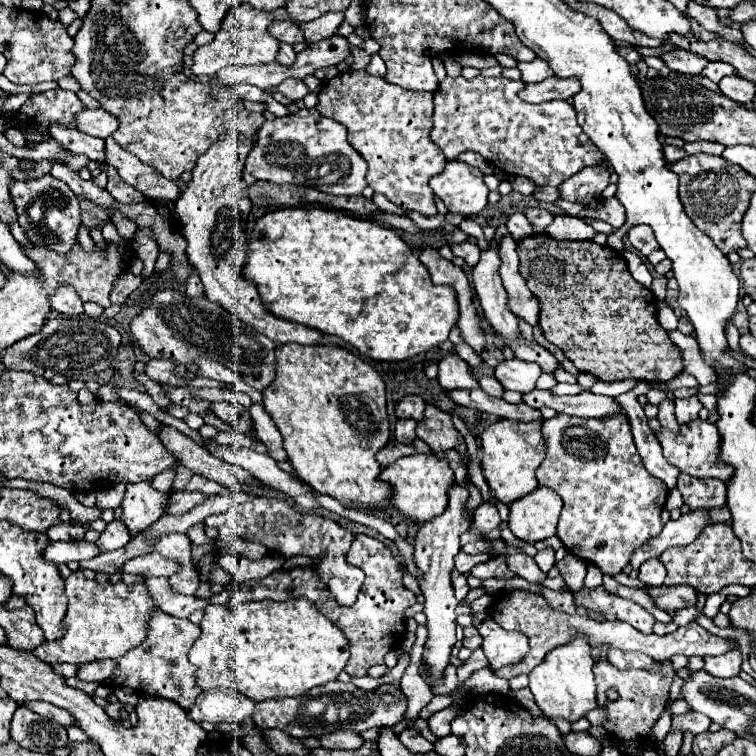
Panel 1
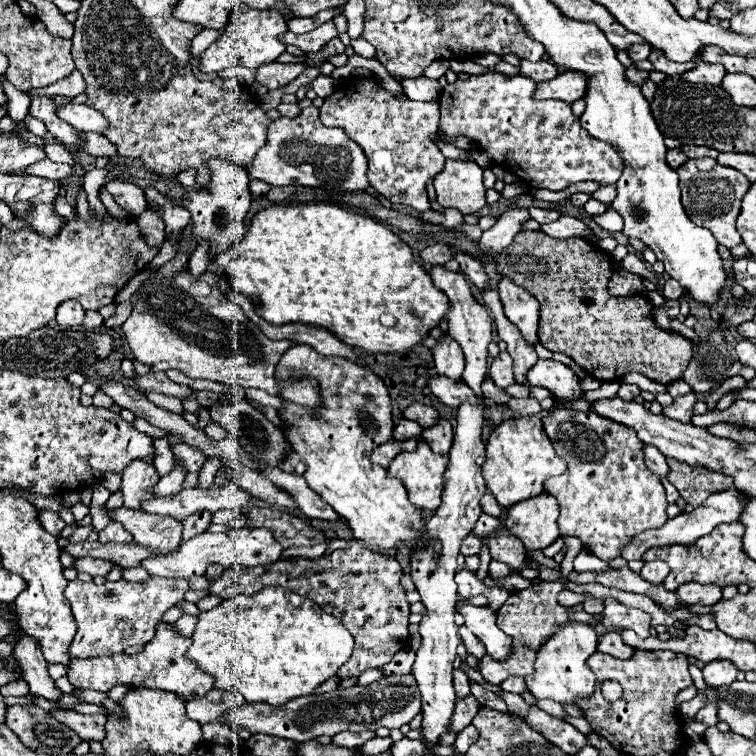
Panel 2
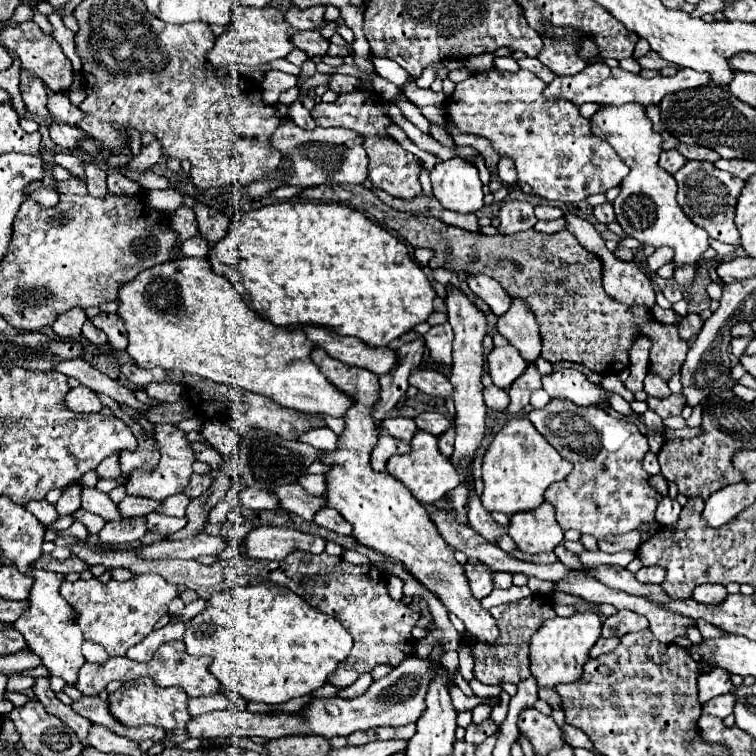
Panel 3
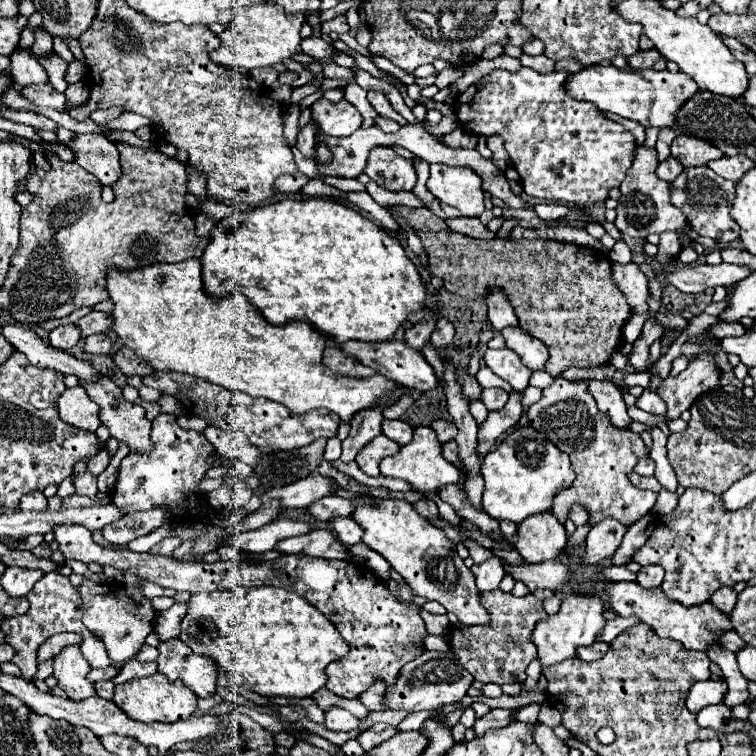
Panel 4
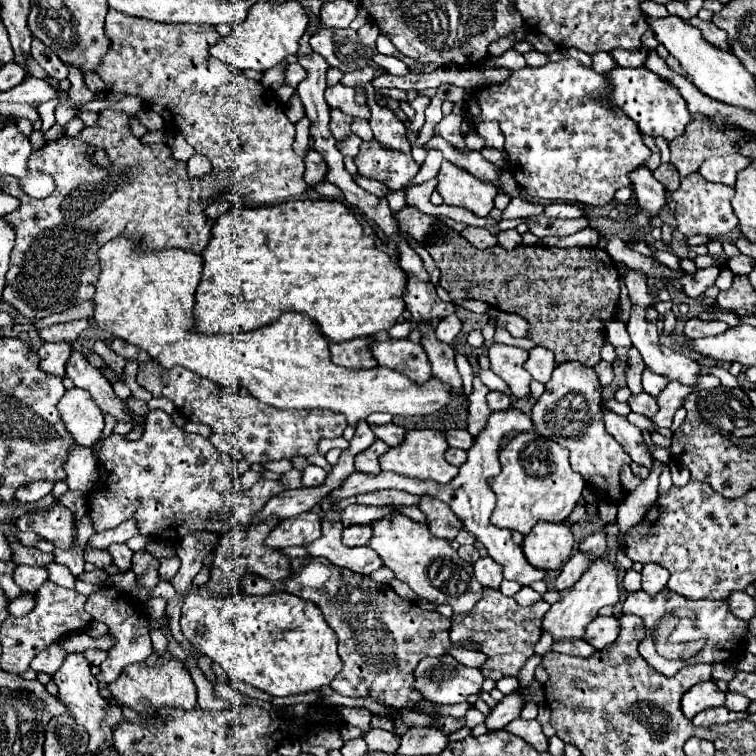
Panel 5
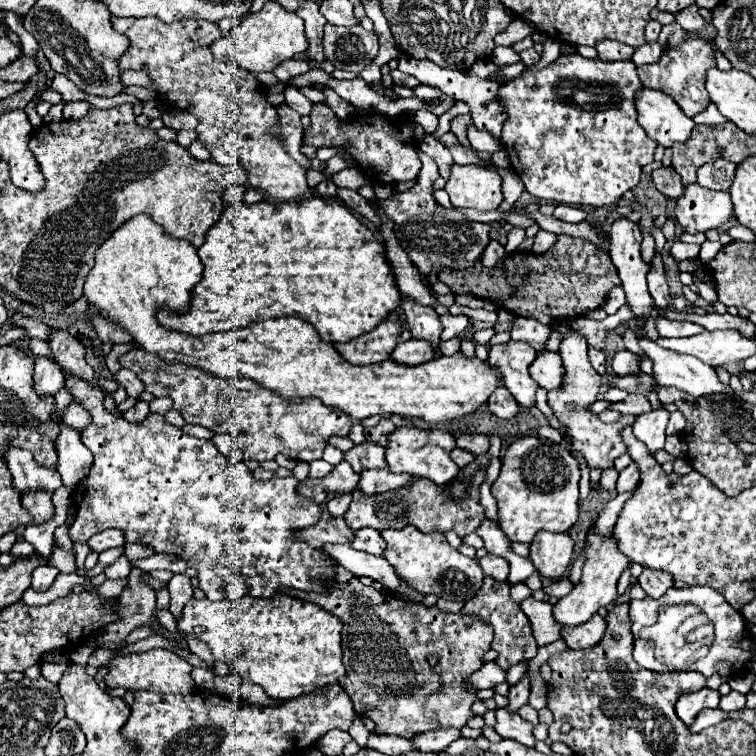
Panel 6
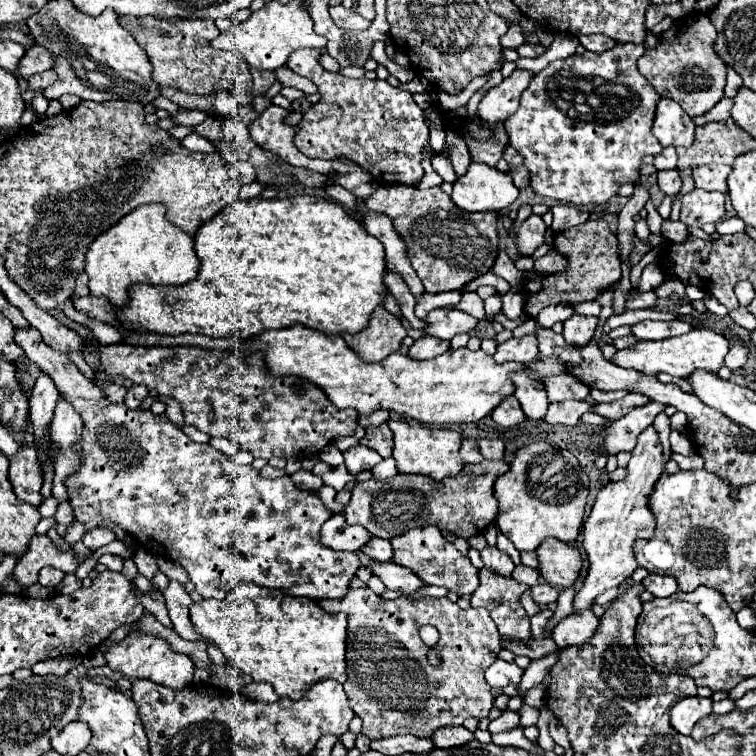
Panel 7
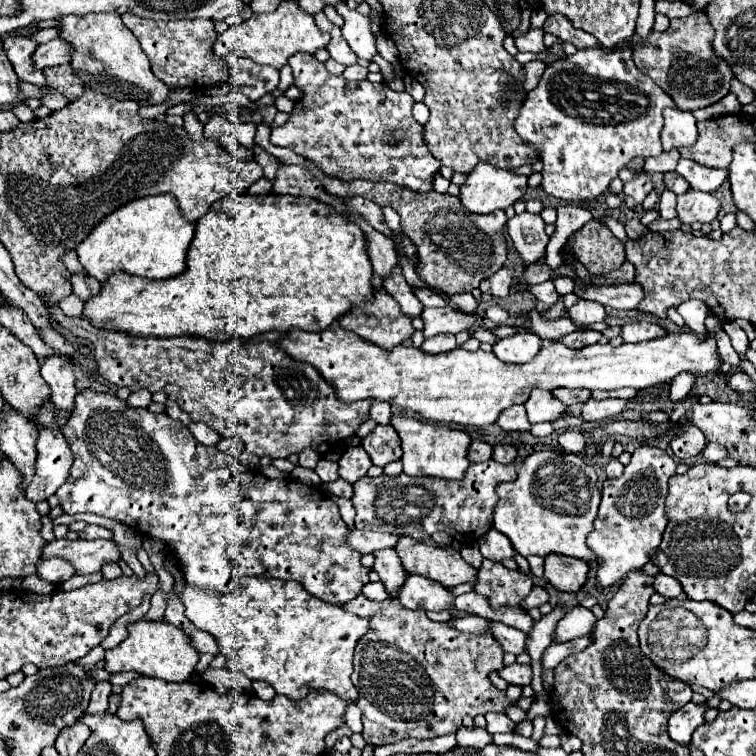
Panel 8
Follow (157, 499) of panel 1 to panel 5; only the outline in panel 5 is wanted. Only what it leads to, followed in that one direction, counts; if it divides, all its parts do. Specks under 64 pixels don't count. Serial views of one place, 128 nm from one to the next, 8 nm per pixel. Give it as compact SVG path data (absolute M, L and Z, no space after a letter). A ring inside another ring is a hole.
M72 352L68 364L66 364L66 376L72 378L72 382L78 388L84 388L90 392L92 400L104 414L112 414L118 424L132 424L132 428L138 428L138 420L130 414L124 400L120 400L114 394L112 384L104 378L104 374L88 364L88 360L80 352Z

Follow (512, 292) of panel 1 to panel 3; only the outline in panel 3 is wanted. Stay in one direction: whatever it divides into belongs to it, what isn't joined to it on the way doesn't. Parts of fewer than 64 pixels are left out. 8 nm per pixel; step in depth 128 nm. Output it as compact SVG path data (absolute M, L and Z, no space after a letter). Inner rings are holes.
M512 298L506 314L498 318L498 332L520 352L526 362L534 362L540 356L540 334L536 316L520 298Z

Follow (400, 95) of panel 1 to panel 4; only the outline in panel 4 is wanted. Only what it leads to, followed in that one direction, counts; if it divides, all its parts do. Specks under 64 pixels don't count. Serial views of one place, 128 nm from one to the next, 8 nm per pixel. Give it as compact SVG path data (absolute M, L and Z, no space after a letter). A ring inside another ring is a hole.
M320 98L310 106L310 110L312 120L320 126L324 134L330 136L348 136L362 126L360 112L346 98L336 104L328 102L326 98ZM372 148L368 166L364 170L378 186L400 192L410 192L416 184L416 170L410 162L399 156L392 148Z

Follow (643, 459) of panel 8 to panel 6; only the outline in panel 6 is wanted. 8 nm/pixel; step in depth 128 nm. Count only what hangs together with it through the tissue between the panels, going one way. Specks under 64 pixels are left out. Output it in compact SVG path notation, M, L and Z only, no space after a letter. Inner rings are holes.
M664 406L656 408L652 412L640 414L636 418L636 424L632 426L634 428L634 436L638 440L642 440L648 446L650 452L664 448L664 438L666 438L664 430L666 430L668 418L670 418L670 412ZM590 534L588 542L590 542L590 546L586 550L586 564L584 564L580 582L572 588L572 592L568 596L560 598L554 604L554 618L560 626L584 624L598 612L598 608L606 608L606 606L614 604L618 598L616 582L618 582L620 574L624 572L624 568L628 566L628 560L624 556L620 556L614 538L602 538L598 534Z

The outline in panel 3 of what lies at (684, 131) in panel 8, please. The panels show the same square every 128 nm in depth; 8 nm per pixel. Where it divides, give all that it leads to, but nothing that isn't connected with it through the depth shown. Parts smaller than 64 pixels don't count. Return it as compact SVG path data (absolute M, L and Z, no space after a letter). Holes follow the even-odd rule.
M596 62L596 64L588 64L582 72L572 74L572 76L556 76L554 82L550 82L544 90L544 96L560 96L570 100L572 104L580 106L584 102L594 102L594 104L616 104L622 106L626 102L640 102L642 106L658 104L666 94L670 92L678 92L678 90L688 90L688 88L698 88L702 84L708 84L708 74L706 72L696 72L696 70L678 70L676 76L672 78L664 78L664 76L656 76L656 78L642 78L638 74L630 74L622 68L610 68L604 62Z

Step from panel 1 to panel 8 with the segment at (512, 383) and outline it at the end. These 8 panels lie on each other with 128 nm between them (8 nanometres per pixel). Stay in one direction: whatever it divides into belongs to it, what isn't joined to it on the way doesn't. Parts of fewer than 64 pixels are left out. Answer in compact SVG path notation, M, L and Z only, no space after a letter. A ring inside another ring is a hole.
M522 330L510 338L498 340L494 344L494 354L502 362L528 362L540 352L540 338L528 330ZM534 388L526 400L526 412L530 424L536 422L546 422L546 420L556 420L564 412L564 404L556 400L548 390L538 390Z

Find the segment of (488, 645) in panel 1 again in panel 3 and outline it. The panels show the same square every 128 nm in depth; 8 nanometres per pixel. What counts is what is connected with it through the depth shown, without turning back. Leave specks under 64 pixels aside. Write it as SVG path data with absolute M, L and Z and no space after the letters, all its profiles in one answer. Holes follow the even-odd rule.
M314 348L310 354L312 362L340 392L350 396L354 402L344 414L344 432L338 436L336 450L320 450L318 458L330 466L326 472L326 504L336 508L350 524L352 536L384 556L398 560L412 572L430 592L434 592L448 612L456 614L466 630L476 636L482 644L494 644L500 636L496 622L488 610L472 596L464 568L454 560L454 550L444 542L436 524L430 520L426 508L412 496L412 492L390 474L378 474L370 466L370 452L378 442L378 422L374 420L374 406L380 400L378 376L370 370L348 366L340 360L330 358L322 348Z

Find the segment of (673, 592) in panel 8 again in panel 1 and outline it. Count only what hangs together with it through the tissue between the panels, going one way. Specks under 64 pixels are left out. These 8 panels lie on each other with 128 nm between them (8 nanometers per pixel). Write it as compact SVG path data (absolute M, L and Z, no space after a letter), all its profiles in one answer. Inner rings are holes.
M652 558L640 566L638 578L650 586L662 586L664 578L666 578L666 568L662 566L662 562L658 558Z

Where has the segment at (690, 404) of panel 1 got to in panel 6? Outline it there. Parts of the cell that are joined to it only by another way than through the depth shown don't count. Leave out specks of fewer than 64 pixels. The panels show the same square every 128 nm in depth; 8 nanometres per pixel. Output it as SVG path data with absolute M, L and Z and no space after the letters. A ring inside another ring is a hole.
M628 394L626 400L616 402L610 408L612 410L618 410L620 414L632 414L632 416L640 416L640 414L652 410L652 406L650 406L650 402L648 402L648 398L644 394L636 394L636 396Z

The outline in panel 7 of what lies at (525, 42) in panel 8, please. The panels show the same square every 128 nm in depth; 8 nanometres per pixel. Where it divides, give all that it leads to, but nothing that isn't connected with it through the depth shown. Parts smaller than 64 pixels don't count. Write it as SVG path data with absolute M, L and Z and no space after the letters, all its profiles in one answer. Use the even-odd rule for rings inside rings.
M522 44L522 46L518 46L516 50L518 50L518 54L524 56L524 58L536 58L536 56L544 54L546 48L544 48L542 44Z

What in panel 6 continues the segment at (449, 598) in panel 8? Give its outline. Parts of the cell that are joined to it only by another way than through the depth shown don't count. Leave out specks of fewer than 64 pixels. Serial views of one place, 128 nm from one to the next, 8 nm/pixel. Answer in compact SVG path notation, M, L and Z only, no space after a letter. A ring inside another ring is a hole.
M326 544L322 552L358 578L360 576L374 578L386 590L396 590L400 586L400 578L396 576L394 568L384 560L384 556L374 556L368 552L354 550L350 544Z

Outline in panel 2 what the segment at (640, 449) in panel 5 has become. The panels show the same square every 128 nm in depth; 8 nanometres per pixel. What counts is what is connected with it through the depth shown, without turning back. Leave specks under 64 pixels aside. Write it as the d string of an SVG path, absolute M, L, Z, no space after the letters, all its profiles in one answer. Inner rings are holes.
M538 360L528 370L526 378L530 386L544 386L558 398L578 398L582 394L578 376L568 366L556 360Z

